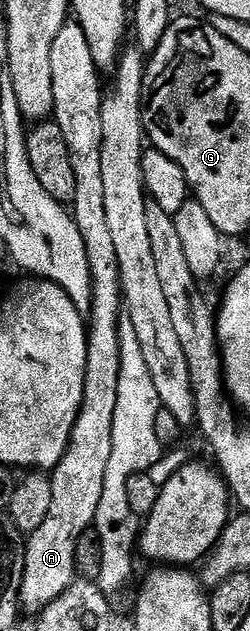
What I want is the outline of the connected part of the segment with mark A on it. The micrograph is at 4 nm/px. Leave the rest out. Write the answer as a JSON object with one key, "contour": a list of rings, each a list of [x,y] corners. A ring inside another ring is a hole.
{"contour":[[[75,21],[65,22],[63,27],[59,29],[59,33],[55,36],[55,43],[51,45],[51,85],[55,89],[55,105],[53,106],[52,118],[59,125],[59,129],[63,129],[63,137],[67,140],[67,149],[71,149],[71,166],[75,169],[75,185],[77,186],[77,198],[75,200],[76,214],[78,216],[86,215],[87,218],[97,218],[97,223],[87,223],[87,221],[79,222],[79,233],[83,233],[83,245],[87,249],[87,261],[91,269],[91,277],[93,278],[93,306],[87,312],[87,327],[89,337],[89,352],[87,353],[87,369],[85,370],[85,384],[83,385],[83,401],[79,409],[79,417],[75,421],[75,429],[71,433],[71,441],[69,448],[65,450],[65,455],[59,461],[59,465],[54,467],[51,472],[53,484],[51,485],[51,510],[47,513],[47,521],[43,521],[43,525],[39,525],[39,529],[35,529],[28,536],[25,545],[25,573],[21,582],[21,606],[26,612],[34,611],[40,613],[46,607],[51,605],[51,601],[55,601],[66,591],[75,581],[77,575],[77,542],[79,537],[83,537],[85,531],[90,530],[97,522],[97,510],[99,509],[99,501],[105,496],[105,478],[107,477],[107,465],[111,461],[111,453],[113,446],[111,445],[111,437],[113,436],[113,426],[115,425],[115,401],[119,401],[119,365],[121,364],[121,346],[119,345],[119,331],[121,329],[121,321],[123,318],[123,296],[121,293],[121,274],[119,273],[119,257],[115,257],[115,241],[111,241],[111,229],[107,229],[105,222],[101,221],[105,218],[105,206],[103,205],[103,165],[101,164],[101,150],[103,149],[103,117],[101,116],[101,101],[103,98],[103,87],[101,91],[102,72],[98,71],[95,65],[95,57],[91,57],[91,48],[87,46],[87,37],[83,34],[83,29]]]}

